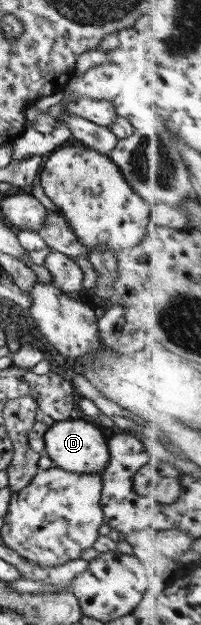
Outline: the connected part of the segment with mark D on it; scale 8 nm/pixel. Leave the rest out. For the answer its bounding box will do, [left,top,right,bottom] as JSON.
[44,415,109,474]

